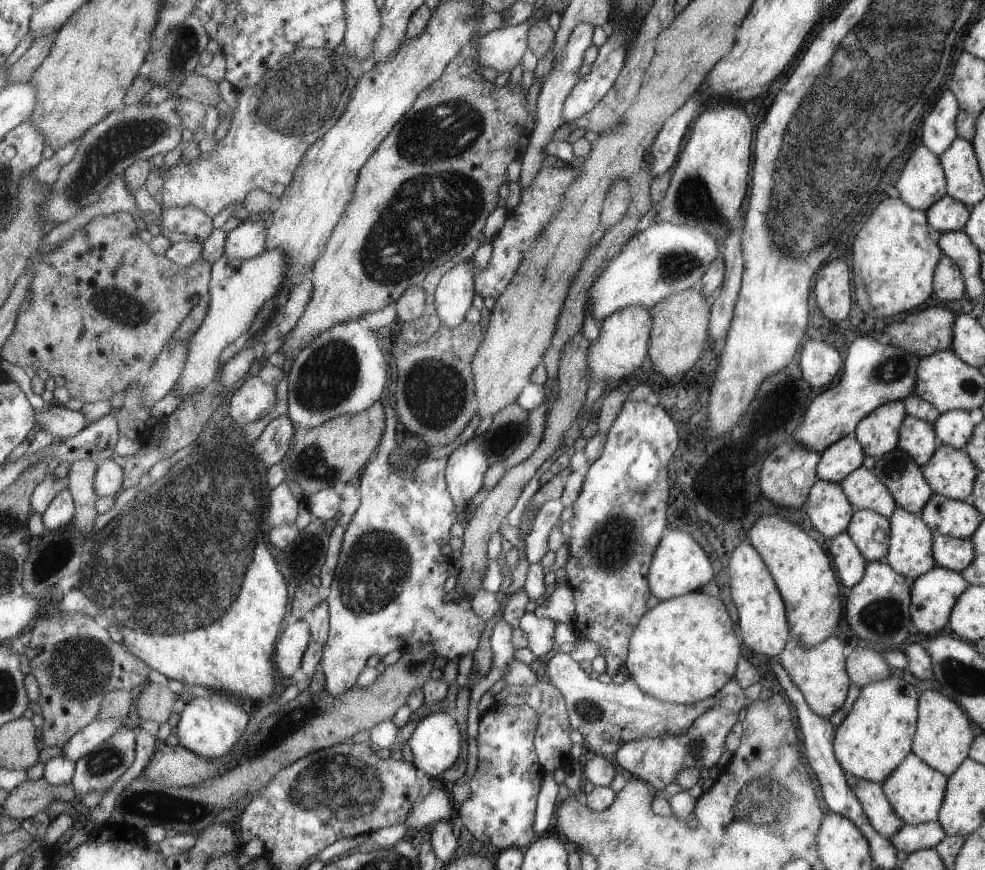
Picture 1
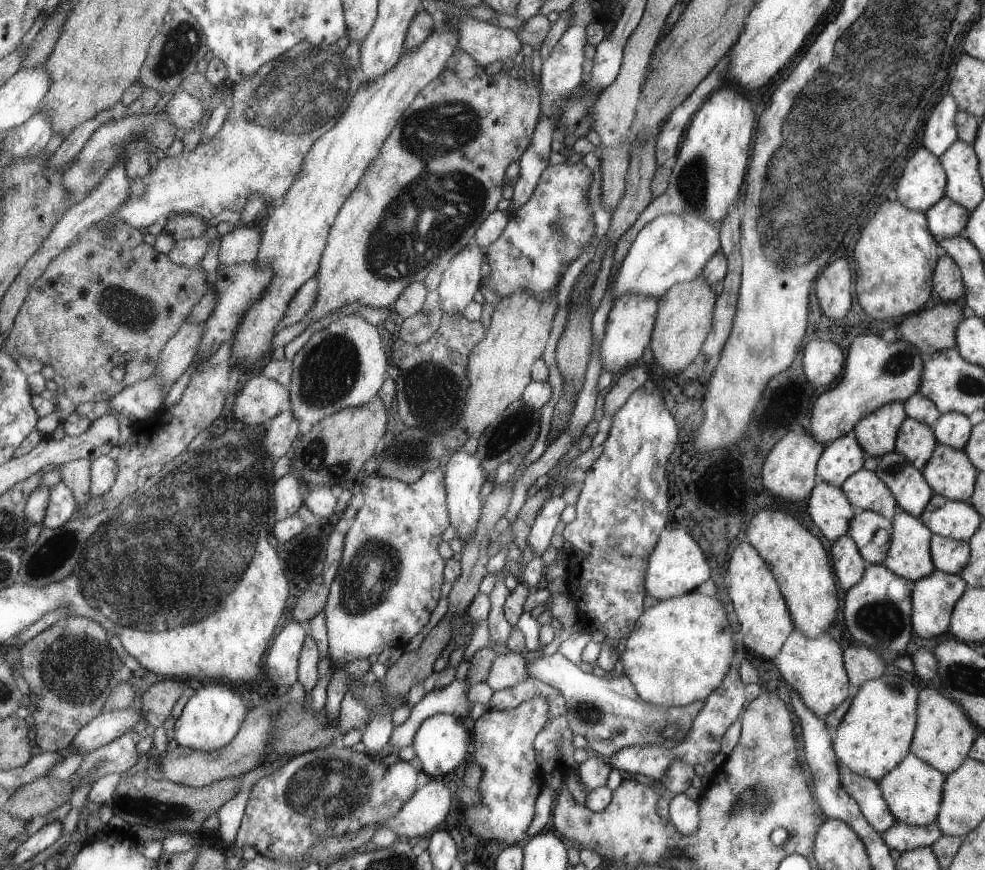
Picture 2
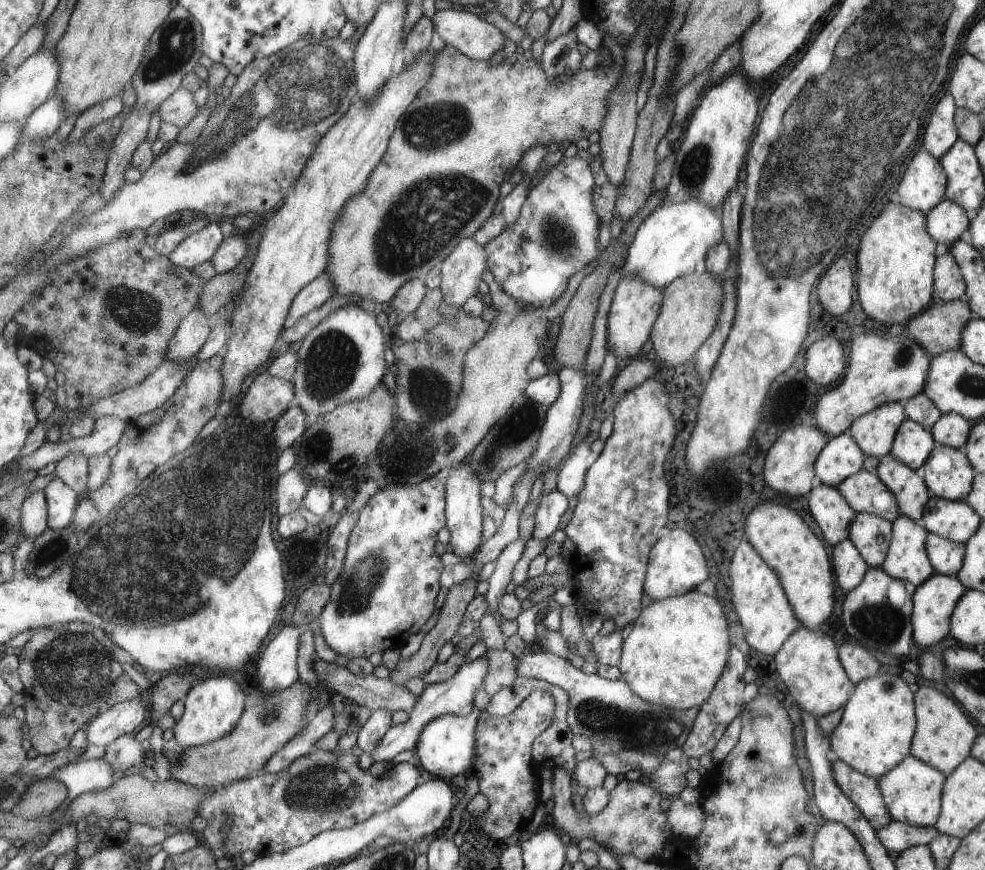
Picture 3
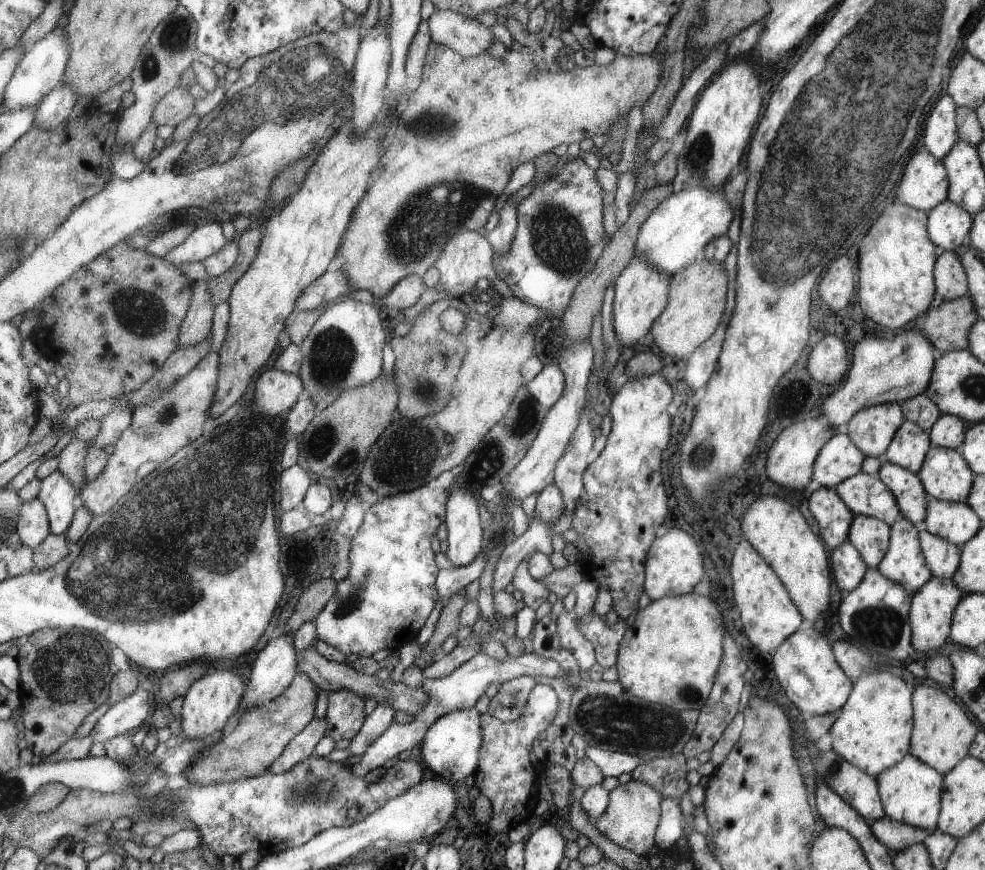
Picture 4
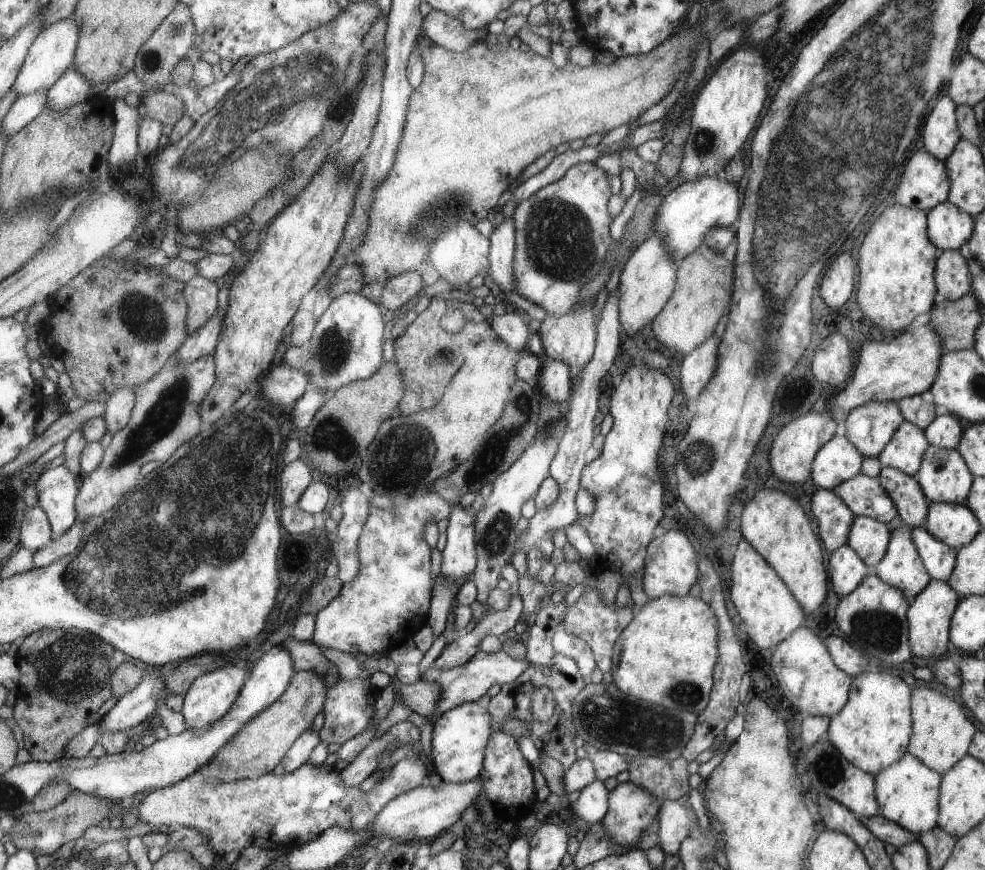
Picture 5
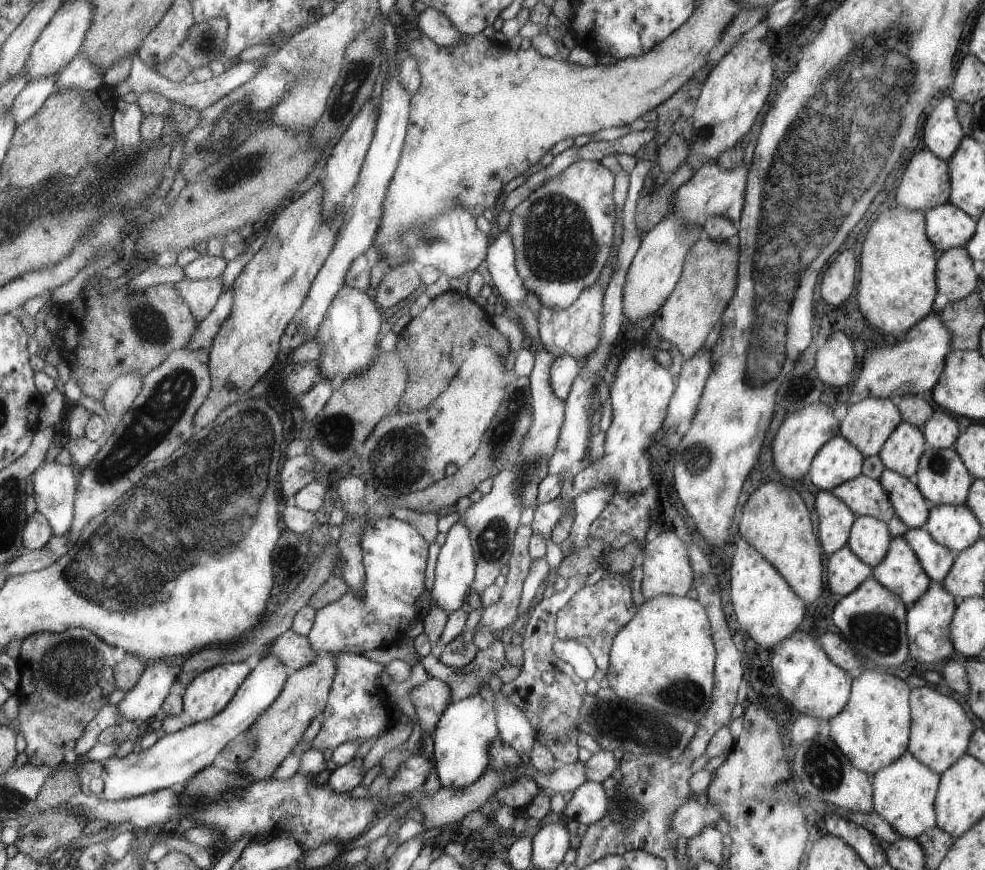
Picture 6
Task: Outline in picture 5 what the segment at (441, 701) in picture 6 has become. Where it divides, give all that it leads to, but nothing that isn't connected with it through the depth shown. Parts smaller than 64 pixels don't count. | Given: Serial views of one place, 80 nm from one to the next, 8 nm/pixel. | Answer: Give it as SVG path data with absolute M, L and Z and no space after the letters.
M422 679L415 680L412 684L401 685L396 691L412 713L427 719L435 712L437 700L441 696L441 688L435 682L425 682Z

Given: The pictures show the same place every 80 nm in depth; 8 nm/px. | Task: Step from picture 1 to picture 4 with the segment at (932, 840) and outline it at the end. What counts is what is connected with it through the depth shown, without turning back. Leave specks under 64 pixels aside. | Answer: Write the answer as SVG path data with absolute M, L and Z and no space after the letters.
M885 816L869 825L873 837L886 848L894 851L903 850L907 846L922 843L923 838L930 834L927 830L911 828L907 824L895 822Z

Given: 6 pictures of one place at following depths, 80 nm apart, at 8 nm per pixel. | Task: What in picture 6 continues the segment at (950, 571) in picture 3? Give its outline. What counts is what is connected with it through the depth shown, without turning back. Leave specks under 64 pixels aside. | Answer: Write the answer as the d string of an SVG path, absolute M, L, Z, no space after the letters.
M921 527L910 528L902 537L908 541L916 557L920 559L925 574L935 582L941 583L952 568L952 562L956 560L958 552L941 546L941 543Z

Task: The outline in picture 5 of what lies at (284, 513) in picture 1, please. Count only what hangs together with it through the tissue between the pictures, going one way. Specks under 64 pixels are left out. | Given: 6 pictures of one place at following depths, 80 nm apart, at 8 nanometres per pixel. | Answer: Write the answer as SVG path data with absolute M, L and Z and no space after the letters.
M303 456L289 462L289 465L281 470L279 486L281 486L281 504L283 506L295 505L301 492L311 482L311 470L312 468Z

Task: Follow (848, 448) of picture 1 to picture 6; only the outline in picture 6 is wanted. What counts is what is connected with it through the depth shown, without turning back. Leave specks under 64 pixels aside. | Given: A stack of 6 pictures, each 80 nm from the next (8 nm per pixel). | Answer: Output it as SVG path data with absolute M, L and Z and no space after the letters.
M837 434L812 458L809 480L821 491L830 491L842 482L856 477L863 456L848 439Z

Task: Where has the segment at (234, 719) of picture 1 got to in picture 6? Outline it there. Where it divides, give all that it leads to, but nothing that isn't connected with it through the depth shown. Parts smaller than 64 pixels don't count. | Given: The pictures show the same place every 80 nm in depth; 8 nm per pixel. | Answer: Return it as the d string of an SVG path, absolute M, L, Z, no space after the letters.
M245 661L223 663L200 672L185 687L182 711L193 723L215 716L232 700L249 673Z

